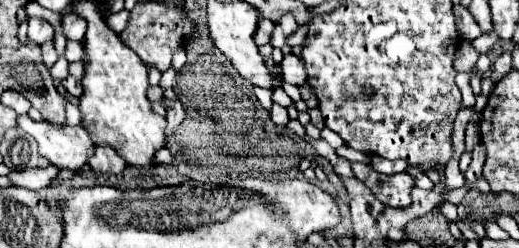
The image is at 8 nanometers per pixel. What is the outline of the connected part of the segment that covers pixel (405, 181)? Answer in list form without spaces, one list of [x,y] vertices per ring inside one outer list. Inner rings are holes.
[[[353,163],[353,173],[373,191],[373,195],[389,205],[405,209],[411,205],[411,191],[415,187],[415,181],[409,173],[395,173],[395,175],[383,175],[375,171],[367,163]]]

